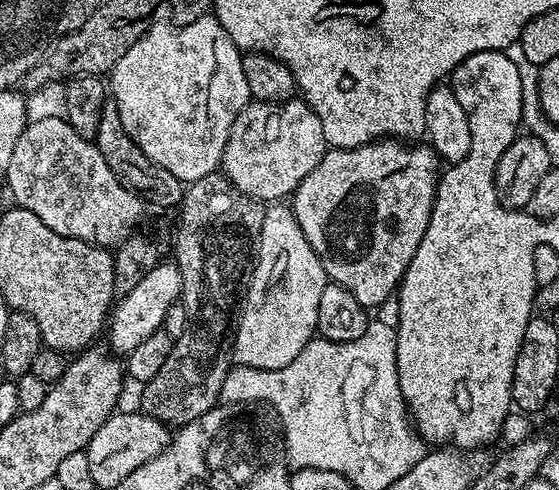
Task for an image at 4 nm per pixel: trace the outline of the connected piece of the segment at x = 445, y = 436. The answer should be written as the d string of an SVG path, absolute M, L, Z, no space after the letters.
M485 50L484 52L476 52L472 56L468 56L454 69L452 75L452 85L456 92L456 100L460 100L460 108L464 108L464 116L468 116L468 128L472 128L472 148L468 148L468 156L464 156L464 160L447 165L445 169L441 171L440 181L438 184L438 191L434 197L434 207L432 208L432 216L428 220L428 228L424 232L424 240L420 240L420 248L416 248L416 256L412 256L412 264L408 264L408 268L404 272L402 281L396 291L396 302L398 298L398 322L396 321L396 329L398 335L396 336L396 368L398 369L398 379L400 380L400 392L404 396L406 401L406 408L410 412L411 419L414 424L414 429L418 431L421 437L425 438L427 443L430 444L453 444L457 449L463 452L474 452L477 446L486 446L498 433L502 430L502 425L506 422L506 417L509 416L510 410L512 411L512 403L510 400L510 393L512 392L512 372L516 368L516 356L520 352L520 344L524 340L524 328L528 328L532 317L532 311L535 309L536 298L533 293L530 294L518 294L518 274L514 270L526 270L532 264L532 256L534 255L534 246L528 244L526 246L526 218L528 214L525 209L512 210L509 209L498 198L498 194L494 191L494 170L498 167L498 161L500 156L504 152L508 152L508 148L514 143L514 139L519 137L520 127L523 125L521 112L522 112L522 92L520 88L520 76L516 72L516 64L512 64L512 60L508 60L508 56L501 50Z

